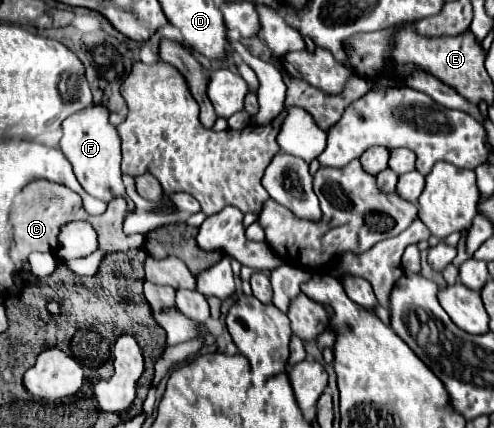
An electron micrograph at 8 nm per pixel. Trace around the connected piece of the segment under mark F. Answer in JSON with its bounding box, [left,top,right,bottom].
[61,104,135,209]

